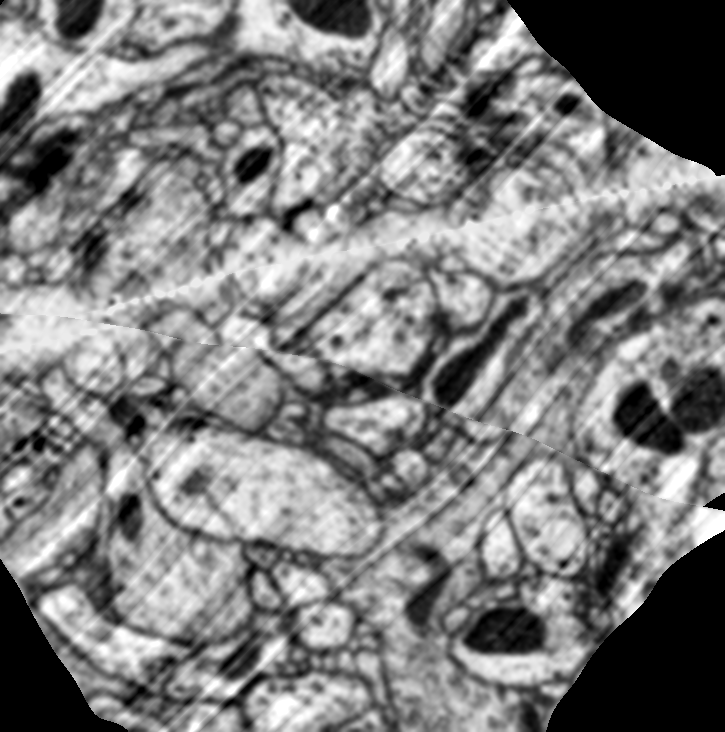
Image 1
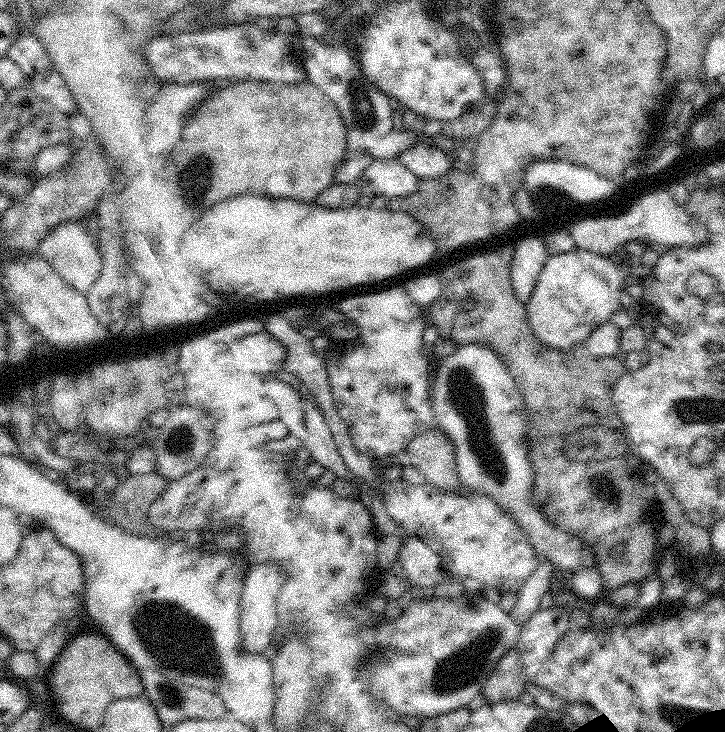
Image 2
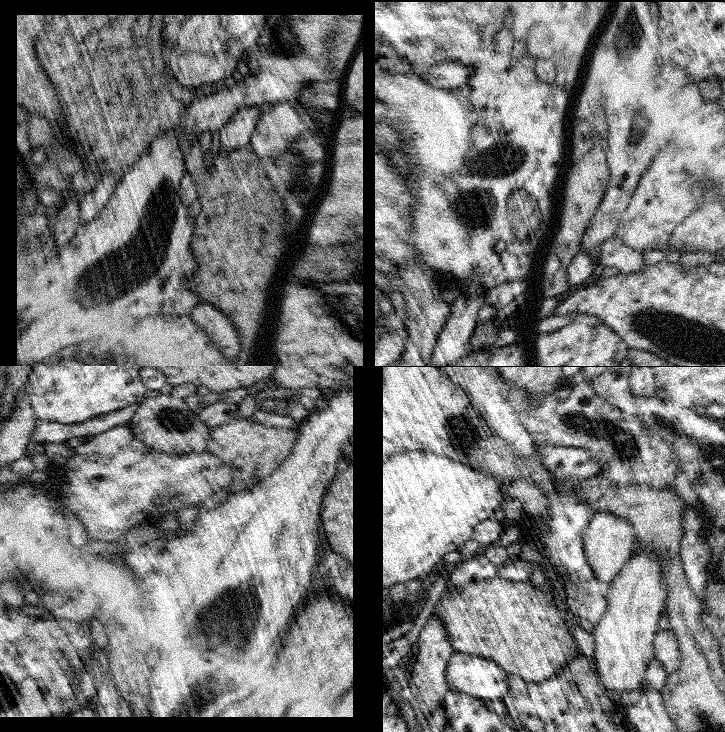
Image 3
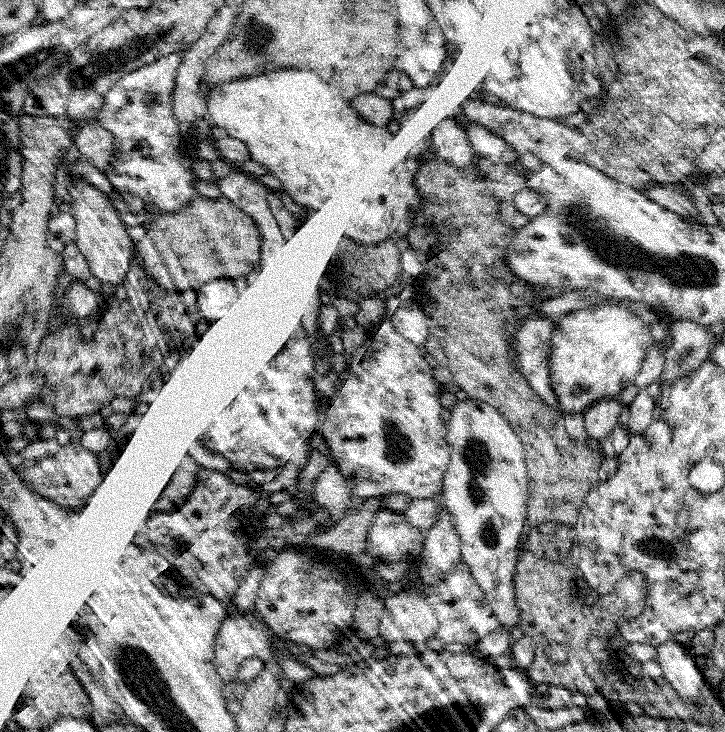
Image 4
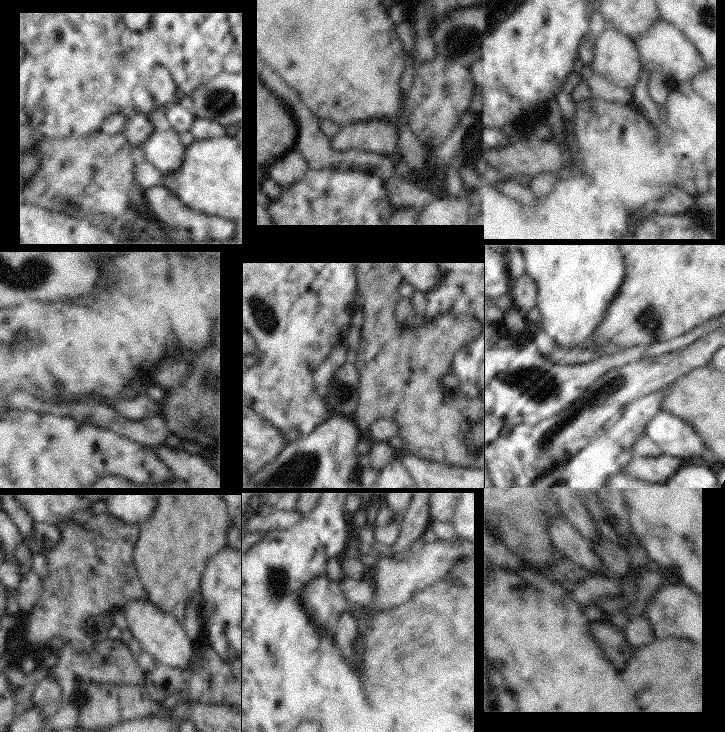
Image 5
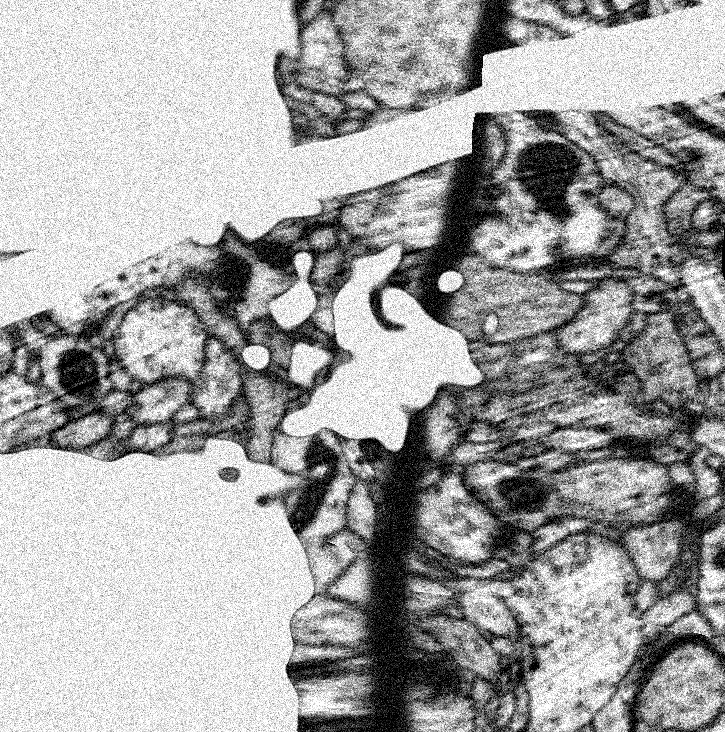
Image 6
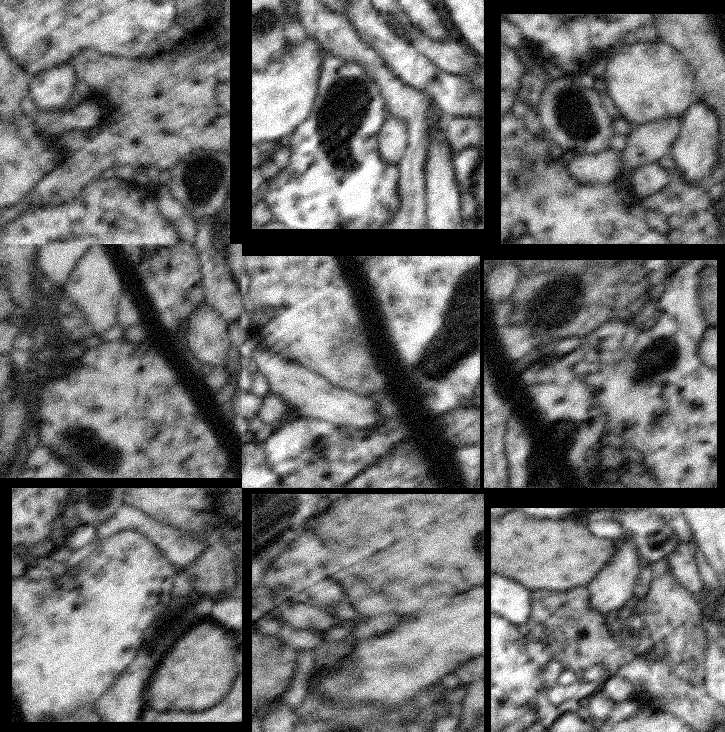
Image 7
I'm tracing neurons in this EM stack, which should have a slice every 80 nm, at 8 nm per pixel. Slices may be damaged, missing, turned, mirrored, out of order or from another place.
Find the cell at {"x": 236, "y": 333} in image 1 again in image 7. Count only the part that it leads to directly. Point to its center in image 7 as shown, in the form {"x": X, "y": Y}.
{"x": 512, "y": 601}

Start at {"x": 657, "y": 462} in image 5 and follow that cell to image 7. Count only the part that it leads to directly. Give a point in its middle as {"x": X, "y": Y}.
{"x": 423, "y": 15}

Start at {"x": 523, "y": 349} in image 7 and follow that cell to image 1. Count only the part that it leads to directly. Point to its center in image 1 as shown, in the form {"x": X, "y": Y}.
{"x": 409, "y": 466}

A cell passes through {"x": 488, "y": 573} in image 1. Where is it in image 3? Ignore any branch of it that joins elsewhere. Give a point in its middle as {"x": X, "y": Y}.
{"x": 219, "y": 329}

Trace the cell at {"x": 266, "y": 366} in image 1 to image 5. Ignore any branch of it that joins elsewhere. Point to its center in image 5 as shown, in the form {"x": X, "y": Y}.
{"x": 188, "y": 526}

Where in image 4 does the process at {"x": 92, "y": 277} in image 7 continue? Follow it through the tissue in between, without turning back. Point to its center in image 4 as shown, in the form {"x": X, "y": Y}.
{"x": 441, "y": 555}

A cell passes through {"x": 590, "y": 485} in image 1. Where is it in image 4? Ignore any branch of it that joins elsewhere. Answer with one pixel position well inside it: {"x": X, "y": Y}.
{"x": 602, "y": 418}

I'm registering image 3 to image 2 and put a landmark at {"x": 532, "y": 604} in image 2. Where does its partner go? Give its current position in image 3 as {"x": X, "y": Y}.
{"x": 628, "y": 271}

